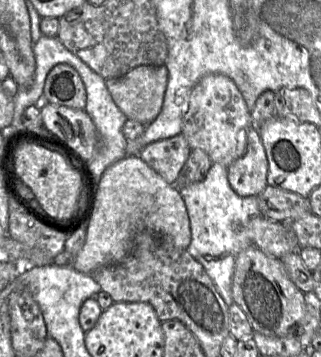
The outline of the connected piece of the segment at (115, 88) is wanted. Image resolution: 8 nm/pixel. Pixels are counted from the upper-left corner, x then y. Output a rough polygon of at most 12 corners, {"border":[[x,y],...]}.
{"border":[[140,65],[106,85],[128,119],[162,109],[166,65]]}

